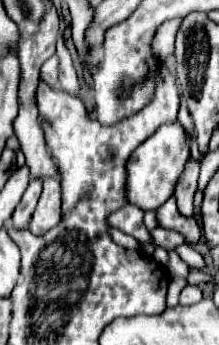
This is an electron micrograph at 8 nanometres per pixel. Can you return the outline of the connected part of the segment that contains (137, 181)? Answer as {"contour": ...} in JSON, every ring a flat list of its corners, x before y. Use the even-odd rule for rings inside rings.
{"contour":[[180,122,164,124,130,156,130,166,128,166,130,204,136,204,144,212,162,206,174,194,176,182,182,176,188,158,190,158,190,136,182,128,182,124]]}

